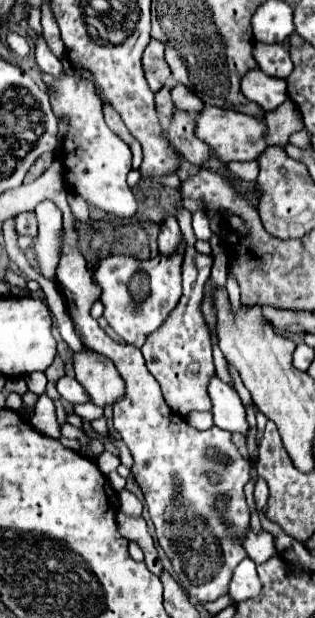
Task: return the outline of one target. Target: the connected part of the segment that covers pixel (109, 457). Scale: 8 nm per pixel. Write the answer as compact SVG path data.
M104 451L97 459L97 465L104 475L108 475L110 472L116 470L120 464L121 461L119 456L108 451Z

